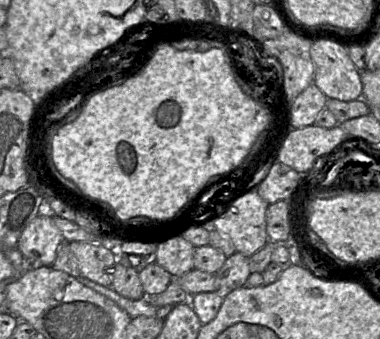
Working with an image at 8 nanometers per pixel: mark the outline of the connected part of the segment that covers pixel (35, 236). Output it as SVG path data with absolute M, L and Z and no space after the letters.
M54 214L36 216L22 231L16 248L29 266L52 266L64 237L53 221Z

